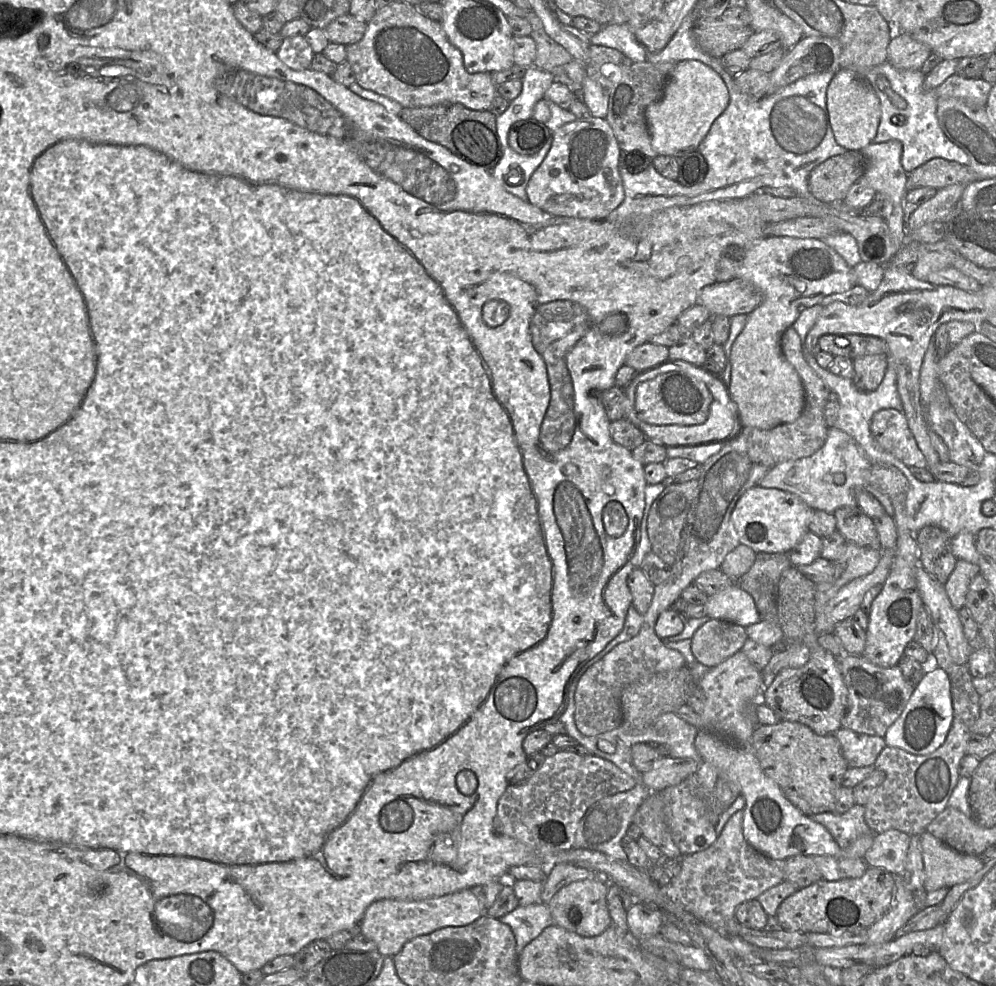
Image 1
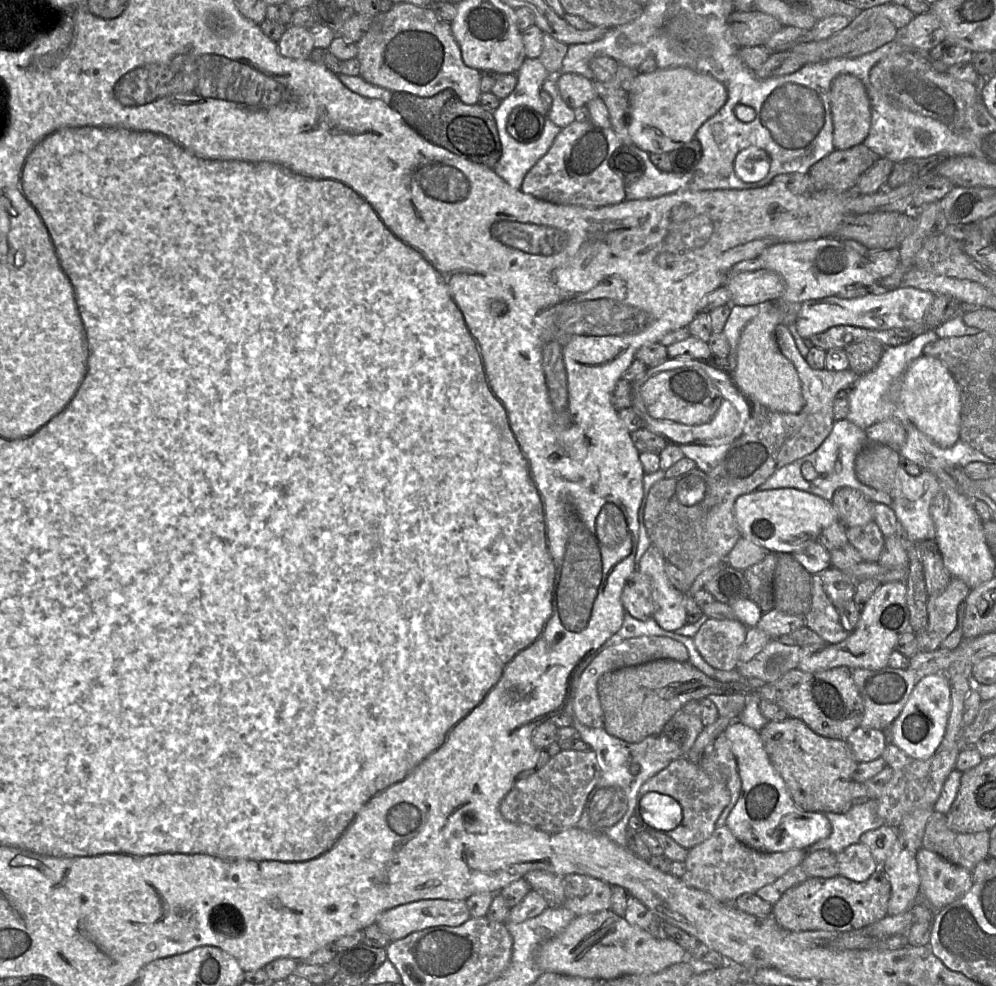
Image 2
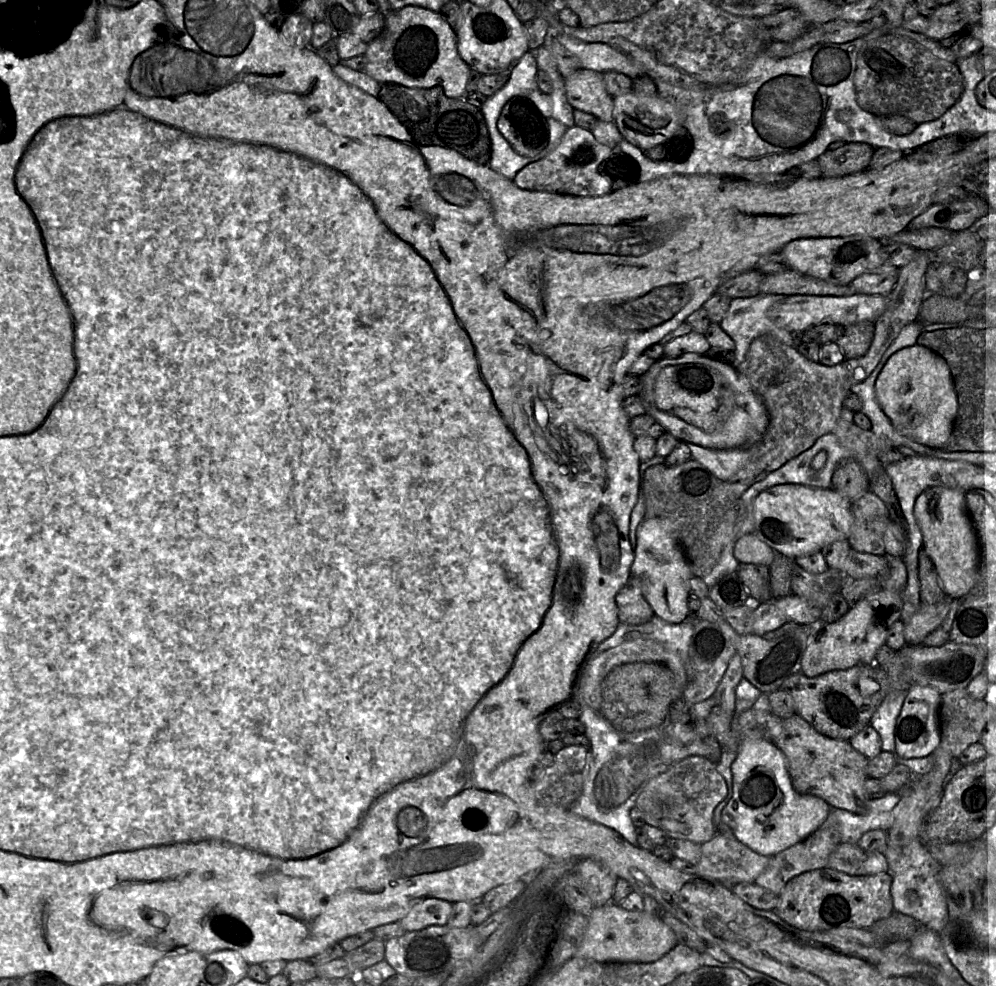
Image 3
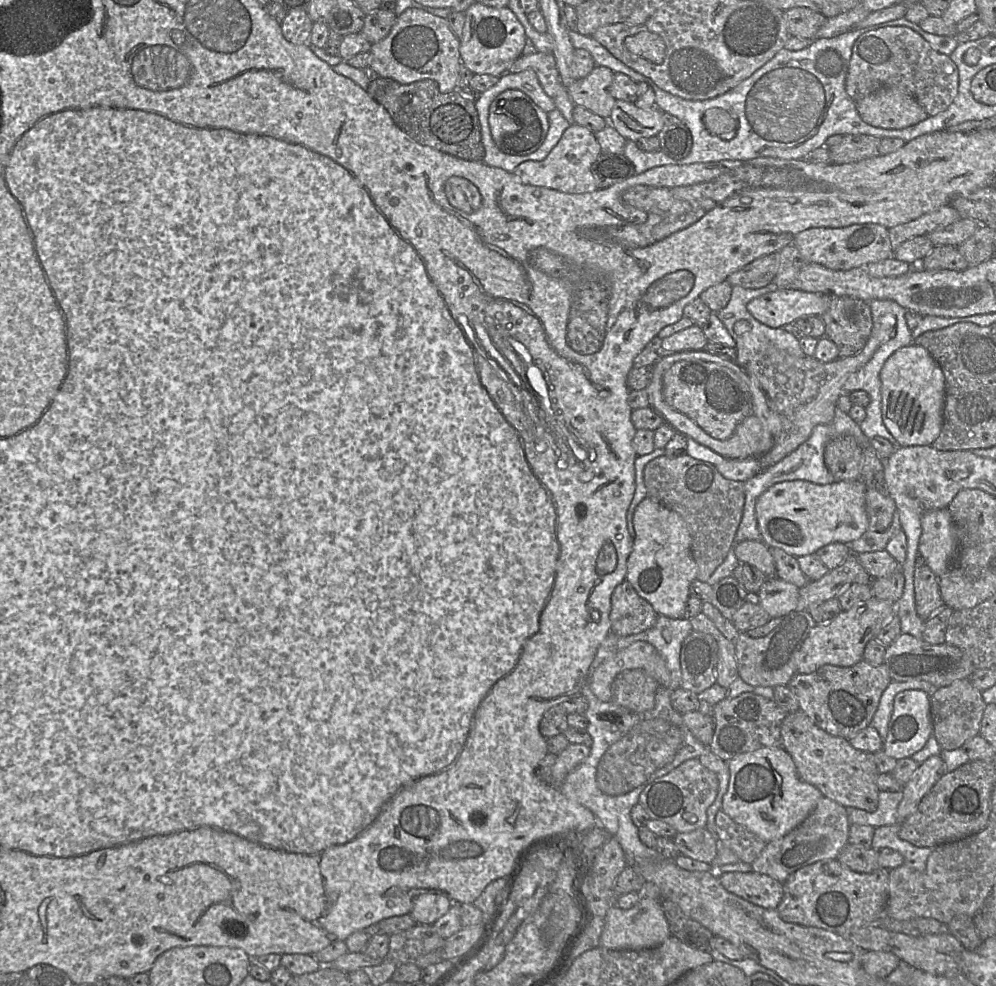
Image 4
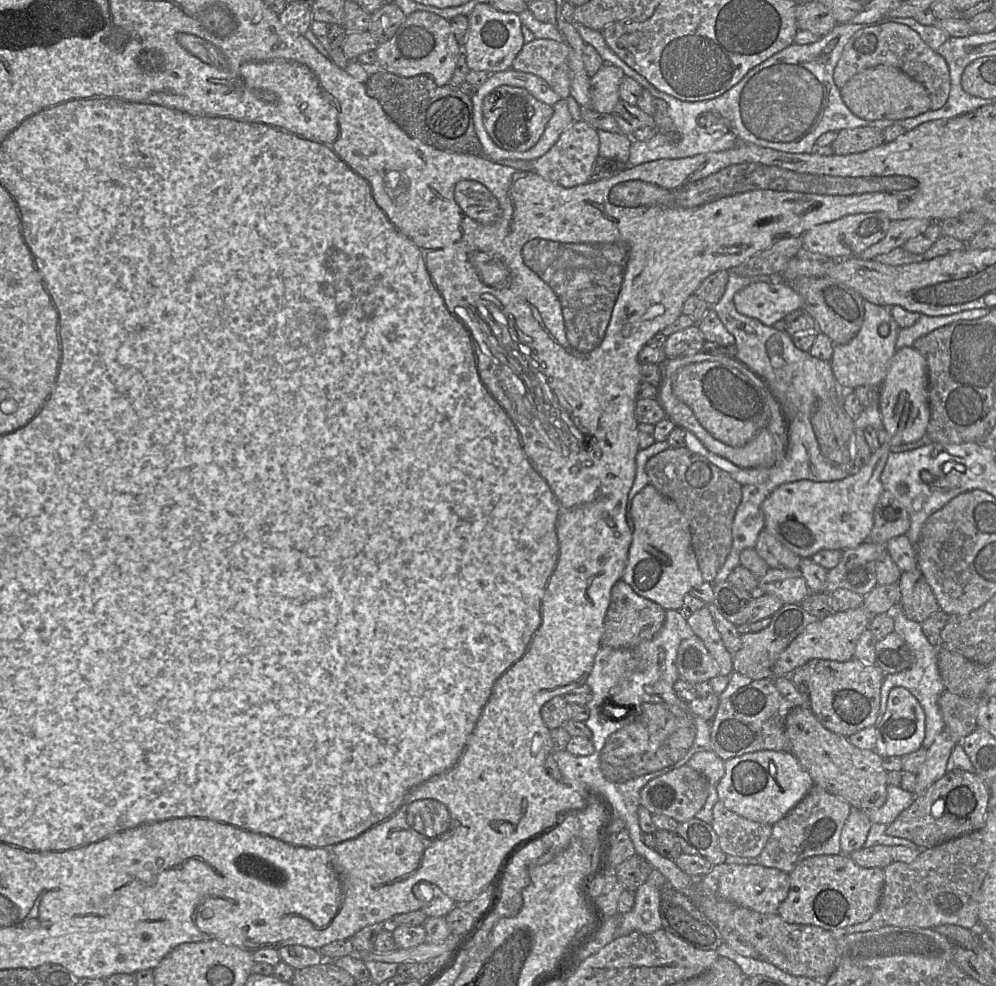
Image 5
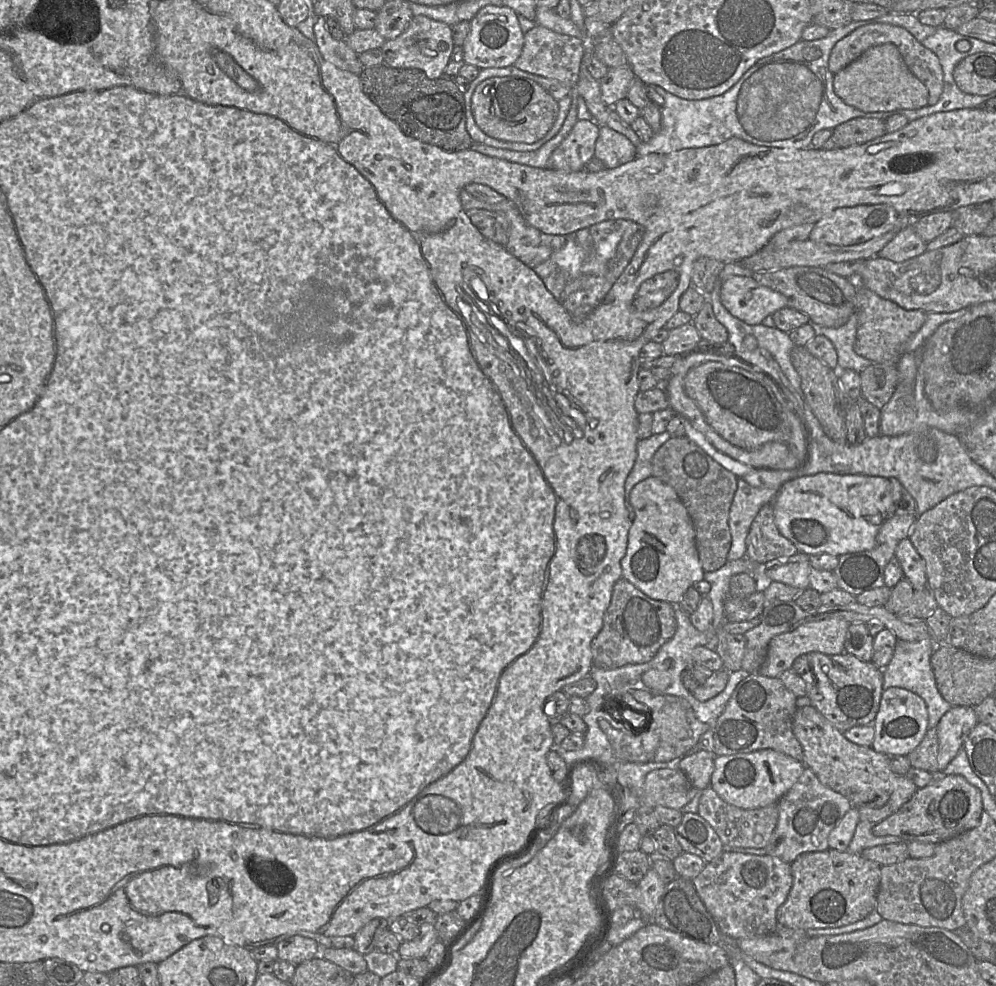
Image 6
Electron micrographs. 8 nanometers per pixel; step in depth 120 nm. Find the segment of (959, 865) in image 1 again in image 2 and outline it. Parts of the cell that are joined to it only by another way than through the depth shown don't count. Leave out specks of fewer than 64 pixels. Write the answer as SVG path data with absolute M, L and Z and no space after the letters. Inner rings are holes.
M924 847L919 848L916 860L920 895L934 910L951 903L973 884L971 870L953 864Z

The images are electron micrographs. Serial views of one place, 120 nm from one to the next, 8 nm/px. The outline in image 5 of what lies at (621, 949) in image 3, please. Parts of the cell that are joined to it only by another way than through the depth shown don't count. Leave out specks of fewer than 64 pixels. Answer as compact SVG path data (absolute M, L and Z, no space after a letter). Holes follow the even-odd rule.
M645 881L634 892L633 908L620 915L620 925L616 937L632 932L652 933L662 927L660 919L660 890Z

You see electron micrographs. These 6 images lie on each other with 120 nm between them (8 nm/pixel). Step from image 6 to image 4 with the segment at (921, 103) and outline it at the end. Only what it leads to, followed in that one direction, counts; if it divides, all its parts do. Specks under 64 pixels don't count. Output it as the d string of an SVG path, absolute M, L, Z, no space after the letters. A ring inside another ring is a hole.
M882 88L855 103L865 123L884 129L907 128L929 117L911 94L897 88Z

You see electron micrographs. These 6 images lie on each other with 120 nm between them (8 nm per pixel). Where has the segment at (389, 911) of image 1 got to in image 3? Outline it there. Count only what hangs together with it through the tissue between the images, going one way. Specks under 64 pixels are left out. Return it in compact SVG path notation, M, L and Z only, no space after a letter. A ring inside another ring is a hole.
M427 898L411 905L399 922L405 931L421 930L432 925L446 925L453 904L439 898Z

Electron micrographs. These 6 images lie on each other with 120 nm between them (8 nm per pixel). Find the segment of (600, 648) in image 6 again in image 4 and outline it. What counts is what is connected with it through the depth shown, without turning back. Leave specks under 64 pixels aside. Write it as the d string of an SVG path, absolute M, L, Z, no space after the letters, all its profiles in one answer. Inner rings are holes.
M626 580L617 585L611 596L610 634L628 636L652 628L658 618L652 605L640 597L634 587Z

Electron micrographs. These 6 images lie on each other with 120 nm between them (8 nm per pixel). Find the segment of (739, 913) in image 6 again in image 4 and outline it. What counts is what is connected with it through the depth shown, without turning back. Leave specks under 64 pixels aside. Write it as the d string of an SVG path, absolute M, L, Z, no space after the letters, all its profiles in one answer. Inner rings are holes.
M755 871L717 872L720 884L730 893L763 908L776 909L783 897L783 883Z

